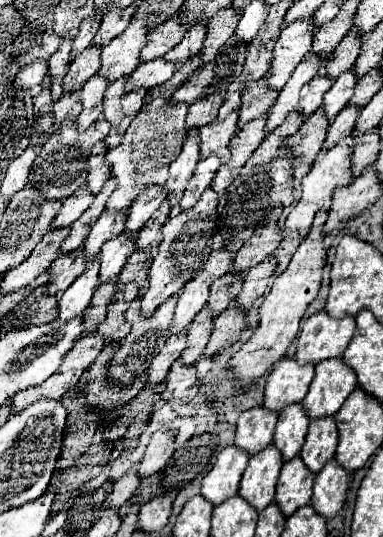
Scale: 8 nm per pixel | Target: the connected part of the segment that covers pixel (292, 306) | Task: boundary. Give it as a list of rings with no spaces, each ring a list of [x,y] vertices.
[[[318,212],[316,214],[310,234],[306,236],[306,240],[294,252],[288,268],[280,276],[276,276],[264,304],[260,306],[260,324],[254,330],[254,336],[232,356],[232,360],[230,360],[232,368],[228,372],[236,374],[238,384],[256,382],[268,368],[274,366],[274,362],[284,358],[288,346],[296,338],[296,334],[300,330],[298,328],[300,320],[302,320],[308,304],[318,296],[318,290],[320,290],[322,268],[326,264],[326,252],[328,252],[326,246],[324,246],[326,218],[328,218],[328,212]]]

